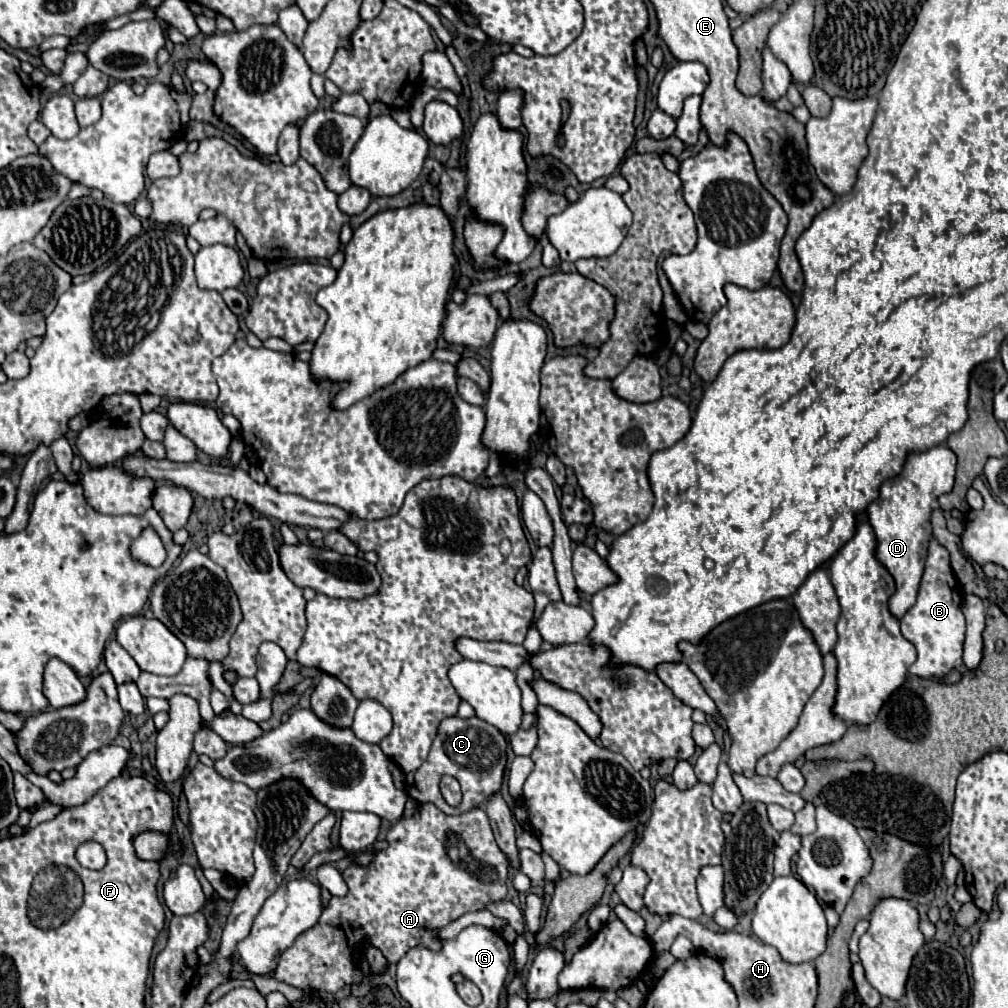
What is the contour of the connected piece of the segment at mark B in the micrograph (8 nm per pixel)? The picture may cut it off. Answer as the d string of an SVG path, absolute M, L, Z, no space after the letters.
M931 540L917 602L901 618L901 634L917 650L917 660L909 666L909 674L921 678L939 678L963 664L961 654L965 638L965 616L961 612L961 602L963 590L957 578L951 574L949 552L939 542Z

